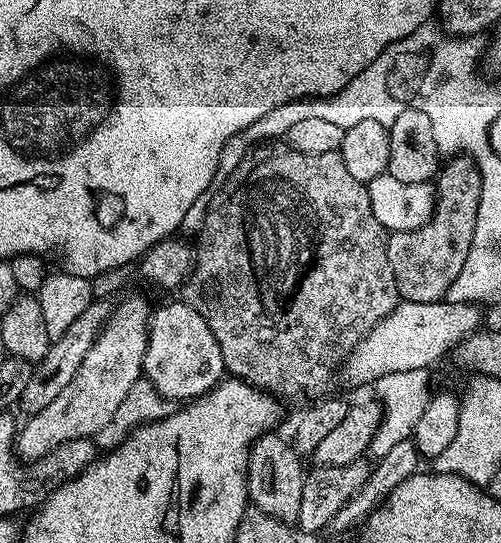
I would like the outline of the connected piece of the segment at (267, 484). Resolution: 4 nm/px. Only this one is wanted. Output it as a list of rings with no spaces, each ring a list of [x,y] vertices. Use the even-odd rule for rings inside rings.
[[[274,431],[266,432],[251,448],[247,463],[247,495],[254,507],[291,526],[301,514],[304,461],[288,441],[286,444],[281,437],[275,435]]]

